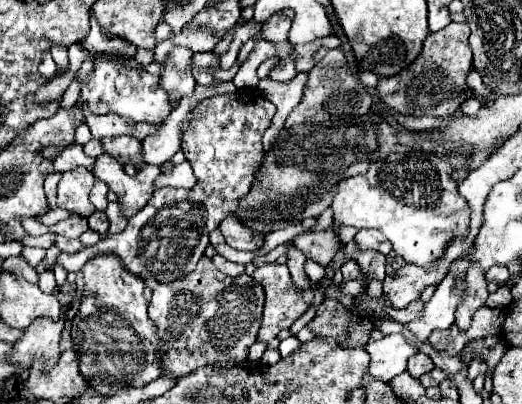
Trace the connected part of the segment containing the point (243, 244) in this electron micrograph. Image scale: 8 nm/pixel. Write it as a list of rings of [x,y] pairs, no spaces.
[[[228,214],[218,224],[218,230],[224,234],[226,244],[236,248],[236,250],[258,250],[262,246],[262,240],[254,238],[254,234],[250,234],[250,230],[246,226],[236,222],[234,214]]]

